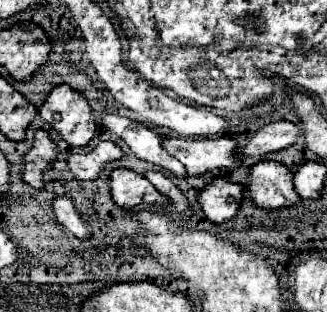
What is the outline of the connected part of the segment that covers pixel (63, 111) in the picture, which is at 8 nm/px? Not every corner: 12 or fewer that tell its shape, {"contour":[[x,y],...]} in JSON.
{"contour":[[67,84],[45,96],[39,116],[71,146],[95,134],[91,106]]}

